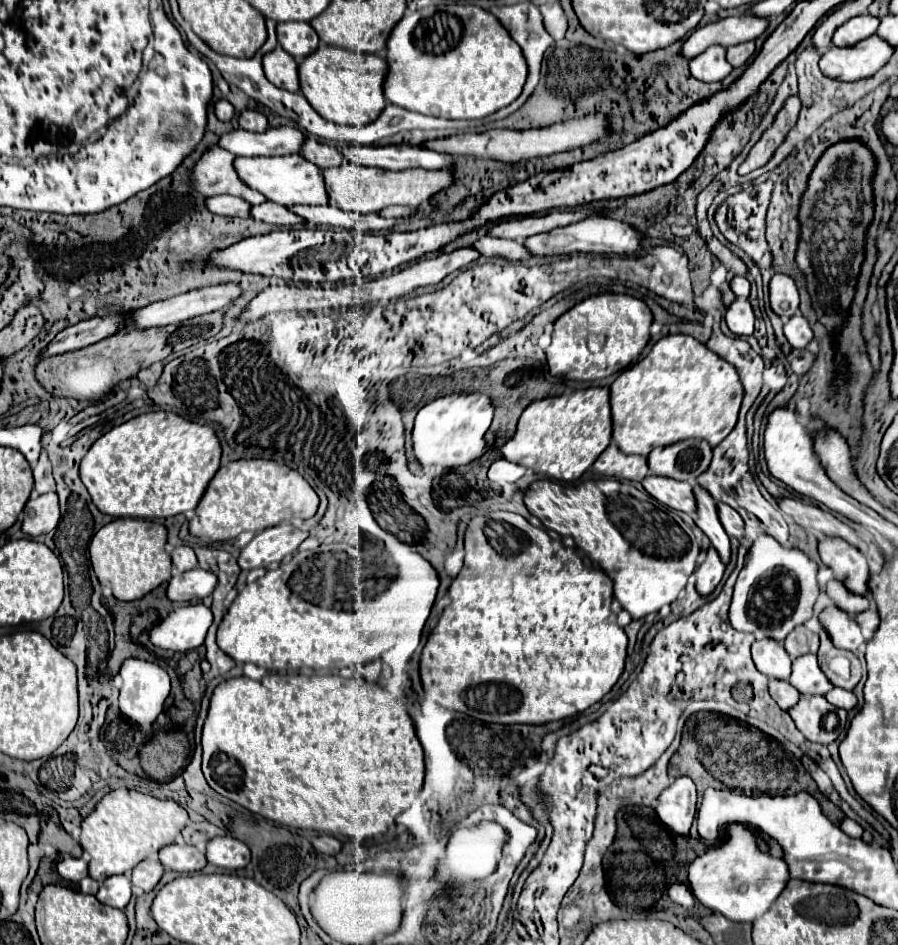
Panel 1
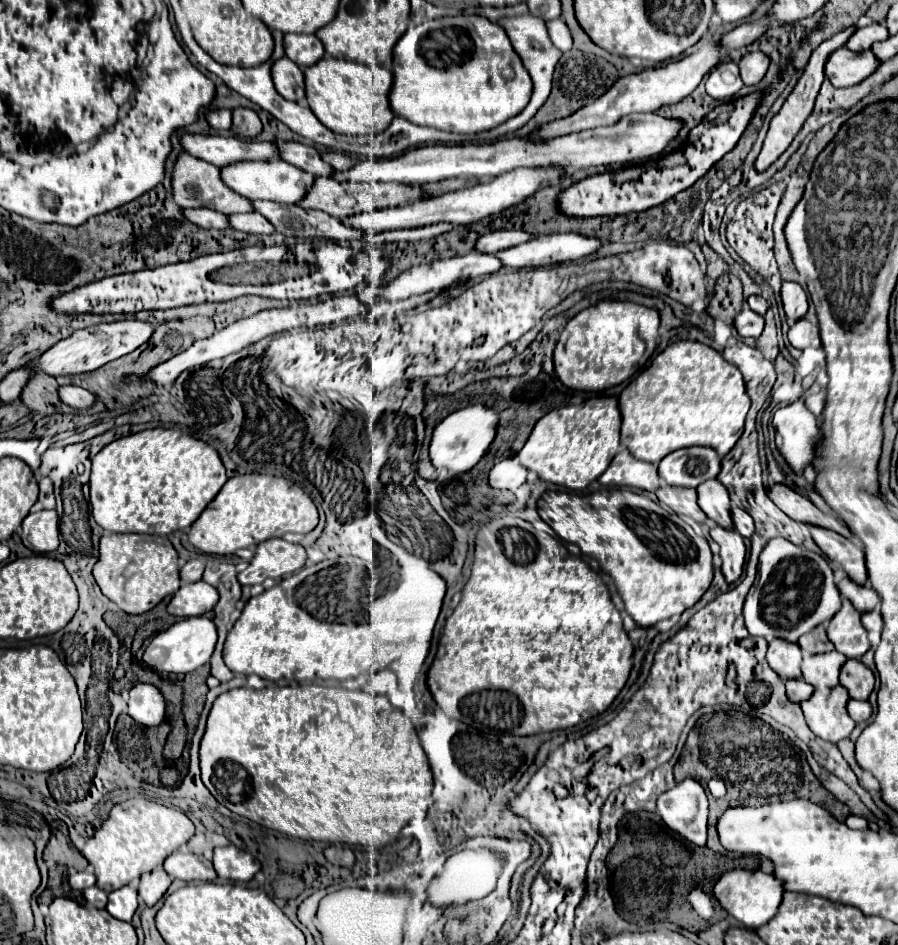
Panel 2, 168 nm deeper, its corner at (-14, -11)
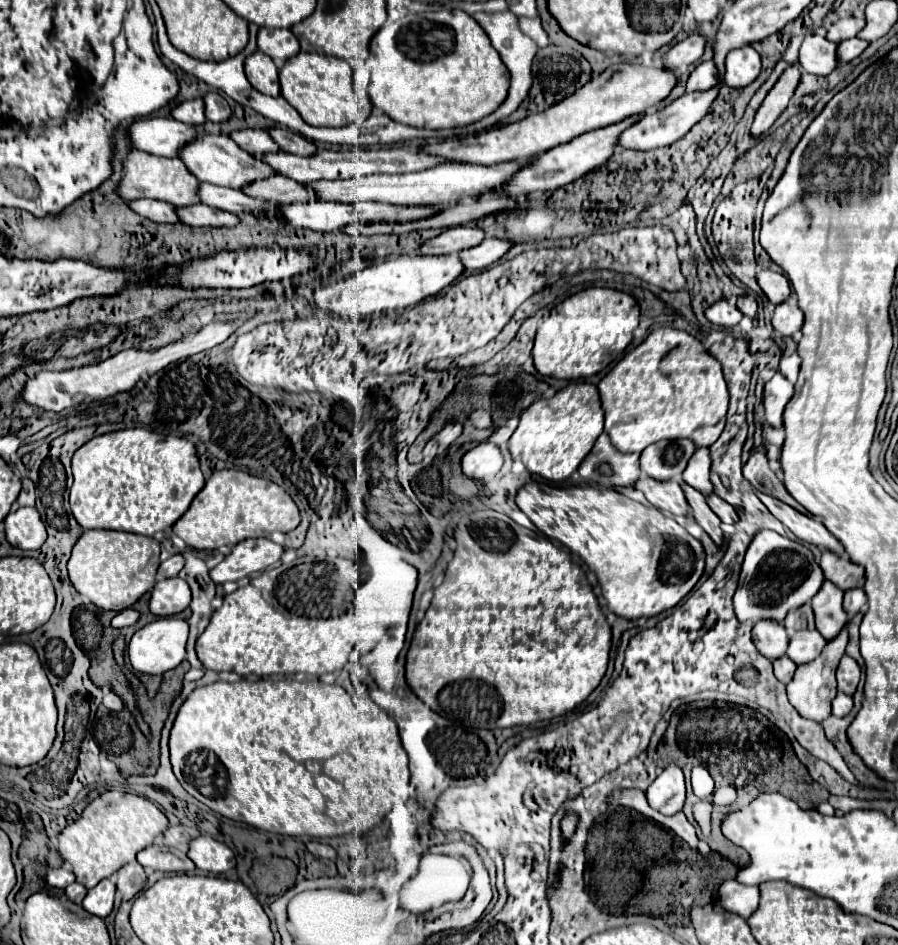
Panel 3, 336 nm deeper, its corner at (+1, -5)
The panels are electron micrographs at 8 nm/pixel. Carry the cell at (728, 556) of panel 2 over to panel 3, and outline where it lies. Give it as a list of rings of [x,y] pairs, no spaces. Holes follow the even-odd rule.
[[[681,482],[683,490],[685,490],[685,496],[687,496],[687,502],[691,506],[691,512],[693,512],[693,518],[695,522],[711,536],[711,540],[715,542],[715,546],[721,546],[723,544],[723,530],[721,530],[721,520],[717,518],[717,514],[709,508],[705,496],[701,496],[697,490],[691,490],[691,486],[685,486]]]

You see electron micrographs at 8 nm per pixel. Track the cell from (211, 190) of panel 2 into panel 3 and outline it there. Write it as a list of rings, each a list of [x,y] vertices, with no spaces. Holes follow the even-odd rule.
[[[133,150],[125,162],[125,174],[121,176],[119,196],[127,200],[155,198],[155,200],[171,202],[175,206],[191,206],[201,202],[197,194],[197,184],[199,180],[189,172],[189,168],[185,166],[185,162],[181,162],[181,158],[165,158],[143,150]]]

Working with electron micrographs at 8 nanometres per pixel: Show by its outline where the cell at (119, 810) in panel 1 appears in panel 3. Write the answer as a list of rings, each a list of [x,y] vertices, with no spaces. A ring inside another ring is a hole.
[[[109,790],[95,798],[83,810],[81,818],[59,834],[59,854],[73,866],[77,882],[81,882],[85,888],[93,888],[103,878],[115,874],[121,866],[133,862],[137,852],[151,846],[155,838],[161,836],[167,828],[167,816],[151,800],[137,794]]]

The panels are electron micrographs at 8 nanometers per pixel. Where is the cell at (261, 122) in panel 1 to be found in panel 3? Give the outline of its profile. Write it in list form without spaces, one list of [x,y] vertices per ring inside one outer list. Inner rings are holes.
[[[209,92],[205,98],[205,116],[211,122],[227,122],[231,118],[231,108],[219,92]]]

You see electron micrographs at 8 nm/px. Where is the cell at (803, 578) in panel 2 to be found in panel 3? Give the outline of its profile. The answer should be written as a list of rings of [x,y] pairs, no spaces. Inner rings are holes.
[[[761,530],[745,554],[739,586],[733,596],[735,616],[739,622],[755,624],[759,620],[775,620],[781,624],[789,610],[801,608],[821,590],[823,580],[823,572],[805,544],[793,542],[773,530]]]

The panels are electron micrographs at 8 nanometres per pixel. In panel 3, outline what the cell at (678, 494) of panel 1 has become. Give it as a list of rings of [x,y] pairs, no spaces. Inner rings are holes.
[[[641,478],[635,484],[637,490],[645,494],[645,498],[659,510],[671,512],[671,514],[687,514],[689,504],[685,498],[685,492],[679,482],[669,480],[669,482],[657,482],[653,478]]]

